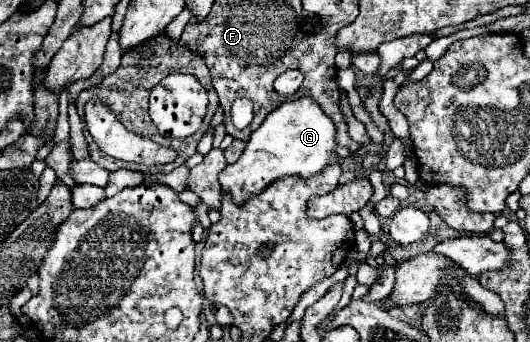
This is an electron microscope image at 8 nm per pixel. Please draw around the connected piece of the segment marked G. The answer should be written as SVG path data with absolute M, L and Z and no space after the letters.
M301 97L295 101L287 101L271 111L259 129L251 133L251 139L233 165L227 165L219 175L219 183L223 191L233 195L235 203L243 203L247 197L259 193L269 183L287 177L301 175L311 177L319 173L329 163L341 163L337 155L337 127L329 115L323 113L317 101L311 97Z

